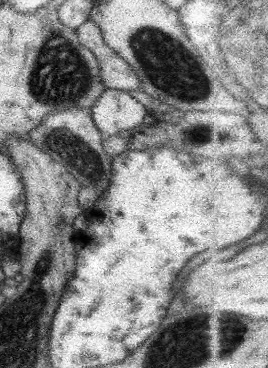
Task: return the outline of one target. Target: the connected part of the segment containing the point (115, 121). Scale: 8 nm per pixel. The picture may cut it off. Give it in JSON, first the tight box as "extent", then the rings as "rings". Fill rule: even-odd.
{"extent":[89,89,147,136],"rings":[[[106,89],[89,109],[95,127],[106,136],[123,135],[140,126],[147,111],[126,91]]]}

